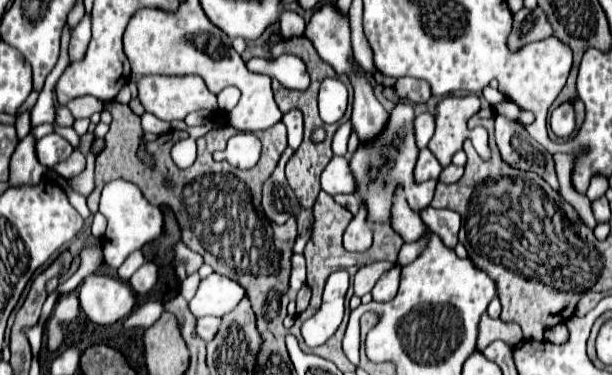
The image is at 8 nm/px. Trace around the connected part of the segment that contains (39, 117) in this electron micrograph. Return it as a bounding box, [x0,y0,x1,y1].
[32,23,70,125]

